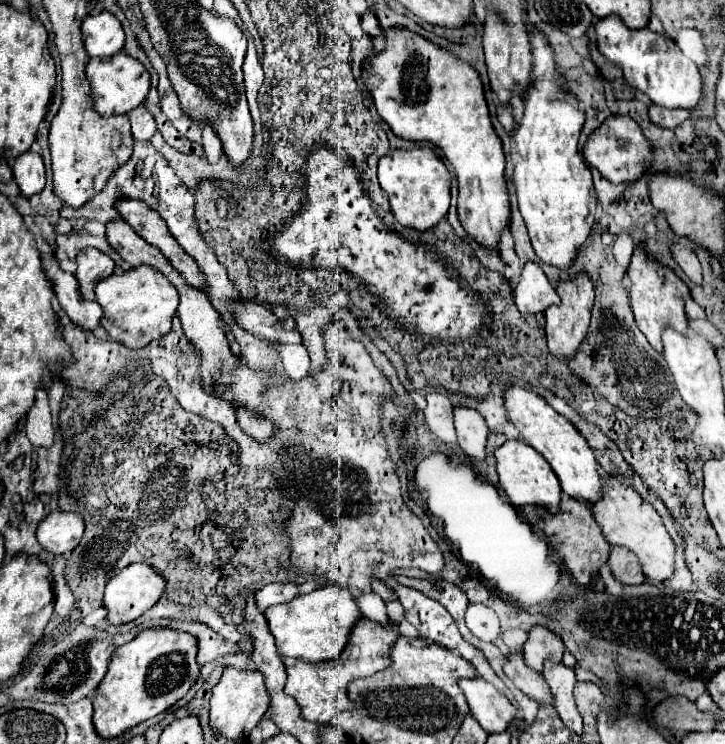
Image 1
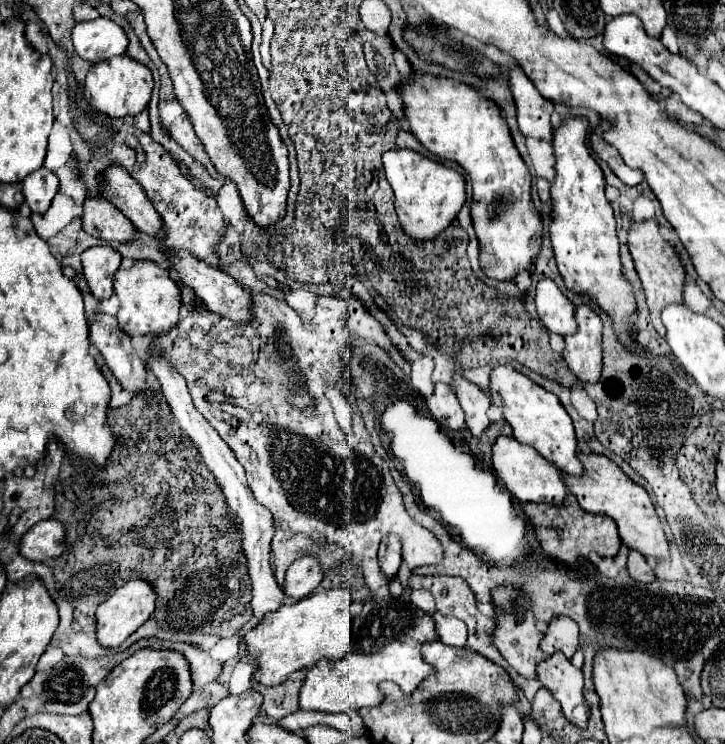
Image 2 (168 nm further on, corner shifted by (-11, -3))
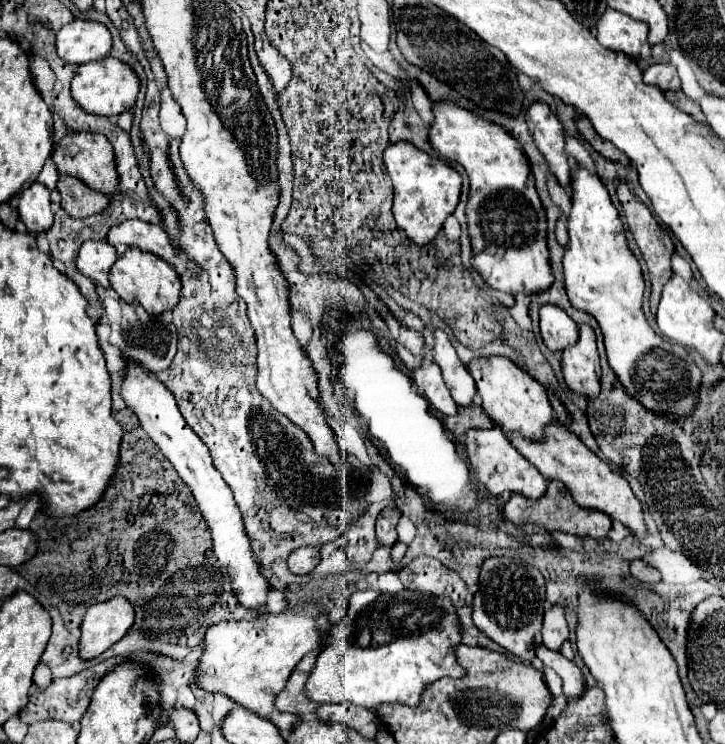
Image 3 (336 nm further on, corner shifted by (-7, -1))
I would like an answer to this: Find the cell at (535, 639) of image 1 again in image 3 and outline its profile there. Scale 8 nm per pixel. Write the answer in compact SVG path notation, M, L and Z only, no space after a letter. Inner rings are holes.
M555 604L543 616L543 644L551 650L559 650L567 638L569 628L565 622L565 612Z

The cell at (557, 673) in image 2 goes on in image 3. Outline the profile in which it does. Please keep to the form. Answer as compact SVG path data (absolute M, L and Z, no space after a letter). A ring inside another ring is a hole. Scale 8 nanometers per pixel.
M543 644L535 648L535 656L549 668L553 668L561 680L563 680L563 694L571 700L571 698L579 698L585 692L585 678L583 672L577 668L575 662L567 660L561 652L549 650Z

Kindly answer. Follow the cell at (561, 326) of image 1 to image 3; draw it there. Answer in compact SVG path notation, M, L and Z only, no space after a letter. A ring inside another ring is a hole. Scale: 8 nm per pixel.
M579 326L579 342L563 350L563 378L571 392L595 398L599 394L599 354L591 326Z

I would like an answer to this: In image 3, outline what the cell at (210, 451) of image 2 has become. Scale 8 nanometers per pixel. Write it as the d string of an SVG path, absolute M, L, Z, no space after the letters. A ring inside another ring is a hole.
M97 284L97 294L101 296L101 304L103 304L101 322L111 328L109 344L117 346L125 356L133 358L135 362L145 366L149 372L165 370L175 358L177 346L179 346L179 336L177 336L175 324L171 322L171 312L151 316L141 308L141 304L123 302L113 288L103 288L101 284Z

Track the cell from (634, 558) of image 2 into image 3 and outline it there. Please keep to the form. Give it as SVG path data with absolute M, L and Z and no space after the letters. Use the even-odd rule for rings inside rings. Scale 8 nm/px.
M635 560L635 562L631 562L631 574L633 574L637 580L641 580L641 582L649 582L649 584L661 580L659 570L653 568L651 564L647 564L645 560Z

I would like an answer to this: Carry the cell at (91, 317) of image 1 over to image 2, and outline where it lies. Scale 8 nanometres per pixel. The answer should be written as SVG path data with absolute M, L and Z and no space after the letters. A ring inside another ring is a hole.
M101 312L93 314L89 320L89 340L101 352L123 388L131 392L147 390L145 364L133 350L131 338L119 328L117 318Z

